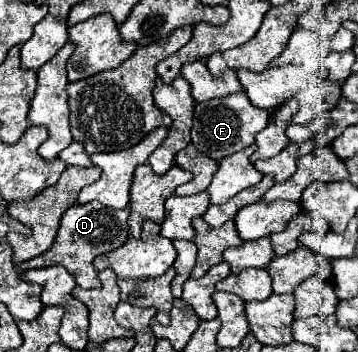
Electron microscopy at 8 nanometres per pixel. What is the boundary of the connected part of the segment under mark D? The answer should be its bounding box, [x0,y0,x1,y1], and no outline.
[19,203,129,289]

